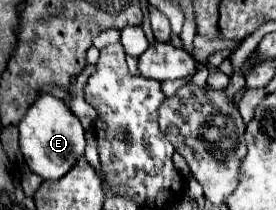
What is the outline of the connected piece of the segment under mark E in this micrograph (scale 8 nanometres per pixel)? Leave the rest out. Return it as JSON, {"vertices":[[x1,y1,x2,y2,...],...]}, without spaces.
{"vertices":[[40,95,38,101,28,109,18,125,20,129,20,151,32,173,42,179,64,177,74,163,84,155,84,129,78,117,66,107,66,103,54,95]]}

